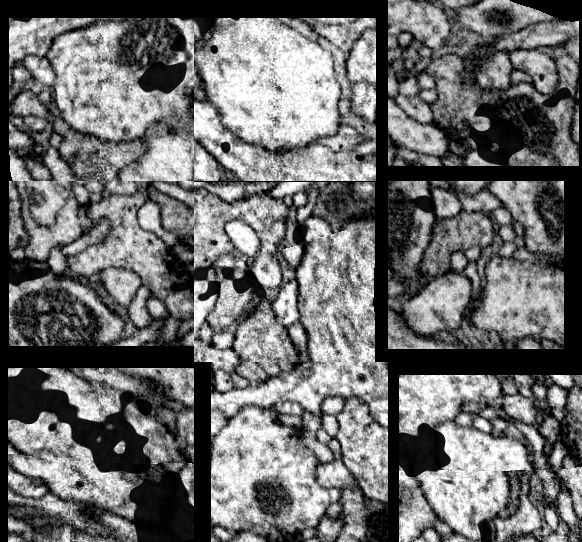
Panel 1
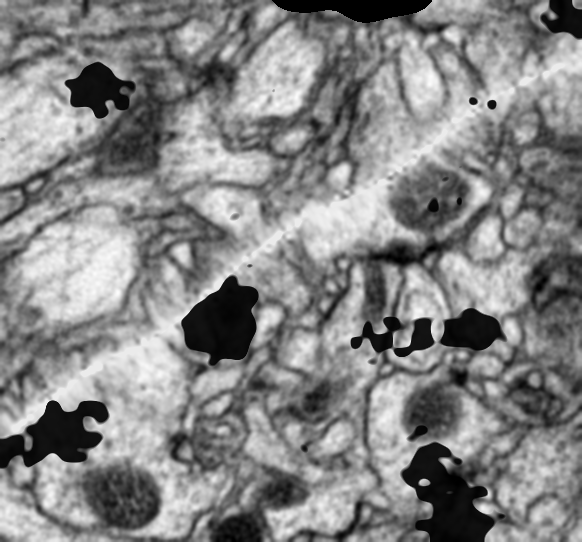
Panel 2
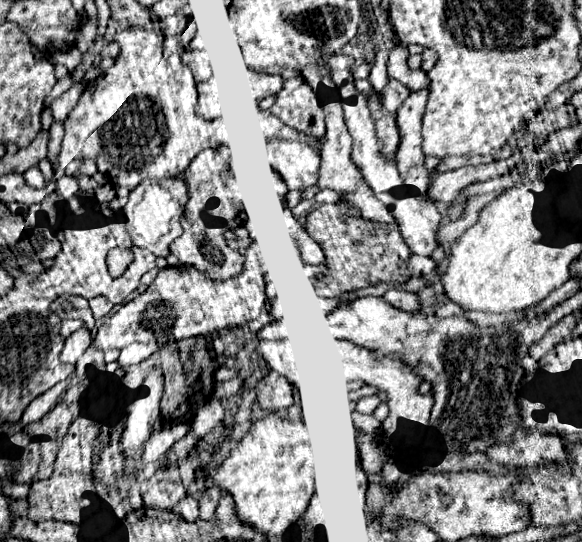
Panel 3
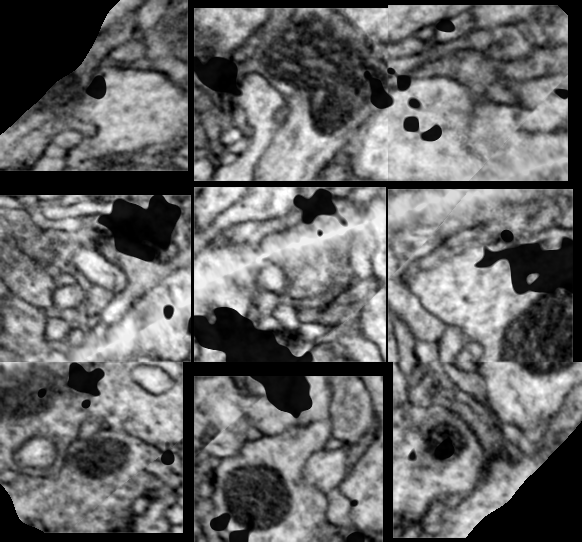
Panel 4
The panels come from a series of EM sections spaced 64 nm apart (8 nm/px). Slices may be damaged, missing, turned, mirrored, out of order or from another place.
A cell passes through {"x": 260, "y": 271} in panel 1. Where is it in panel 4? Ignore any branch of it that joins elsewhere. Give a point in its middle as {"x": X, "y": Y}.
{"x": 67, "y": 295}

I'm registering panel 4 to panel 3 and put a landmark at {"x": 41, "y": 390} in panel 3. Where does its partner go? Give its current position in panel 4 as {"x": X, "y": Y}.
{"x": 33, "y": 357}

